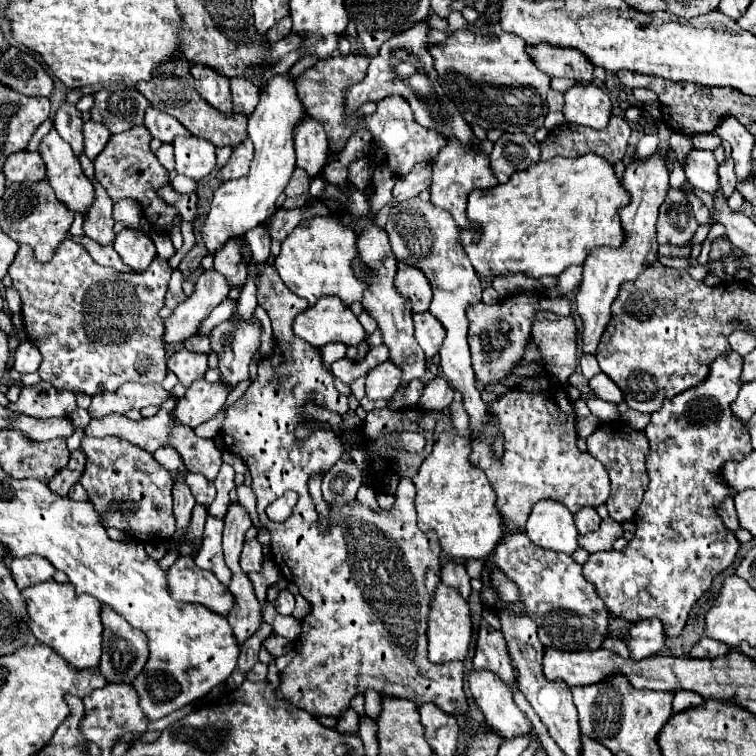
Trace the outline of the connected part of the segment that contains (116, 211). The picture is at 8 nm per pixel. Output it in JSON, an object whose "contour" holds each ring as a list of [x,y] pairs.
{"contour":[[[125,198],[125,200],[119,200],[115,202],[113,206],[113,218],[119,222],[125,222],[127,228],[141,228],[141,204],[137,204],[137,200],[131,200],[131,198]]]}

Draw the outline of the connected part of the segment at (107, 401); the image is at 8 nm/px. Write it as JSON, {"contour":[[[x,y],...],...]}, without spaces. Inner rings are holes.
{"contour":[[[128,382],[123,384],[117,392],[101,392],[93,396],[89,406],[91,418],[103,418],[109,414],[125,414],[131,408],[145,408],[145,406],[161,406],[169,398],[169,392],[163,390],[159,384],[139,384]]]}

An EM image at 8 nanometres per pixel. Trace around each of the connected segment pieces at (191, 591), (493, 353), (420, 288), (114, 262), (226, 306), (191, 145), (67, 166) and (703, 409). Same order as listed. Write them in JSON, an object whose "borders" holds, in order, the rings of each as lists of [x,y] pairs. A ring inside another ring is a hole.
{"borders":[[[[179,556],[167,572],[169,592],[179,602],[197,602],[223,616],[233,608],[231,592],[209,570],[201,570],[191,556]]],[[[529,292],[507,296],[499,304],[475,304],[473,308],[467,308],[467,320],[469,320],[469,348],[471,348],[471,362],[475,380],[479,386],[495,386],[511,376],[511,370],[521,364],[521,356],[525,354],[527,340],[531,338],[531,326],[535,320],[535,314],[539,310],[553,312],[559,316],[571,314],[571,304],[565,298],[535,298]]],[[[405,262],[397,264],[397,274],[395,274],[395,288],[409,296],[413,304],[413,312],[425,312],[431,304],[431,286],[425,274],[419,268],[413,268]]],[[[83,236],[83,238],[73,238],[77,244],[81,244],[89,254],[91,254],[91,258],[97,262],[97,264],[101,264],[101,266],[111,266],[111,268],[115,268],[115,270],[119,270],[119,272],[135,272],[135,270],[131,270],[131,268],[127,268],[125,264],[123,264],[123,260],[119,260],[119,254],[109,246],[109,248],[101,248],[99,244],[93,244],[93,240],[87,240],[87,236]]],[[[225,300],[225,302],[221,302],[215,310],[213,310],[213,314],[205,320],[205,324],[201,326],[201,332],[199,334],[209,334],[217,324],[221,324],[223,320],[229,320],[229,316],[231,316],[231,312],[233,312],[233,300]]],[[[179,136],[173,142],[177,174],[203,180],[215,168],[215,146],[201,138]]],[[[51,130],[43,138],[39,154],[47,164],[47,180],[55,190],[57,200],[61,200],[71,212],[87,216],[95,200],[95,190],[83,174],[79,160],[73,160],[69,144],[65,144],[65,140]]],[[[731,352],[729,356],[719,356],[713,362],[709,380],[705,380],[705,384],[699,384],[689,392],[681,392],[673,400],[665,400],[663,406],[651,414],[651,422],[645,428],[645,436],[651,446],[647,462],[651,484],[645,490],[643,502],[639,504],[633,518],[637,526],[635,536],[627,542],[623,550],[595,552],[583,564],[585,580],[595,586],[611,616],[629,622],[659,618],[665,638],[675,638],[683,630],[693,604],[711,588],[713,578],[733,564],[739,550],[737,538],[721,524],[721,518],[717,518],[717,512],[713,512],[713,508],[729,496],[723,494],[723,486],[717,476],[721,464],[727,460],[739,462],[753,450],[749,444],[747,426],[731,414],[731,402],[737,398],[741,388],[741,368],[743,358],[737,352]]]]}

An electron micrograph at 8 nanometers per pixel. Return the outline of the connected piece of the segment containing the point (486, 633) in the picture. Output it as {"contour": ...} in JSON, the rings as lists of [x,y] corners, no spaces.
{"contour":[[[481,620],[479,632],[477,632],[477,646],[473,656],[473,668],[475,670],[491,670],[495,672],[507,686],[517,686],[515,672],[505,648],[505,638],[501,632],[493,630],[485,620]]]}

